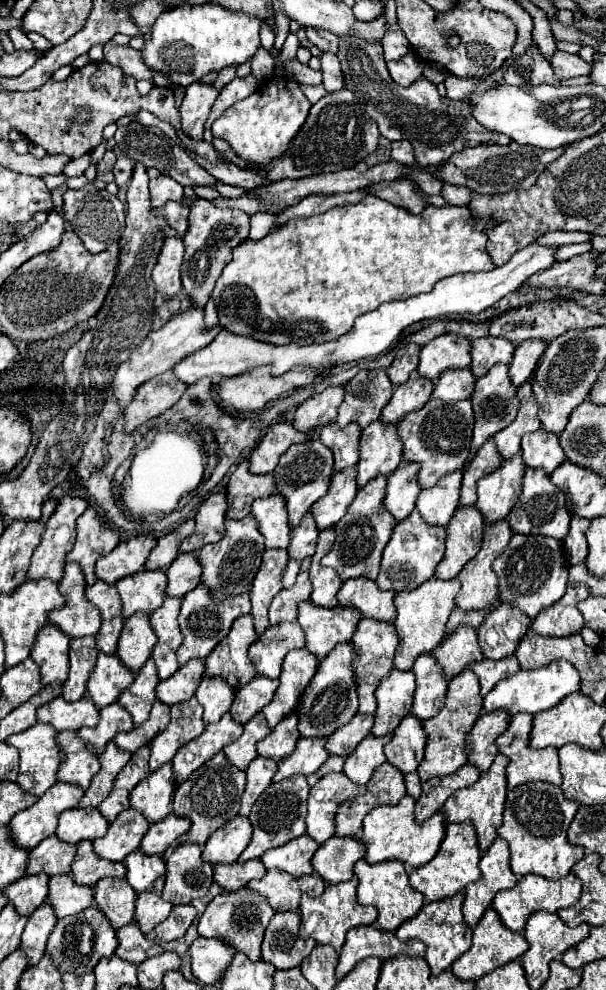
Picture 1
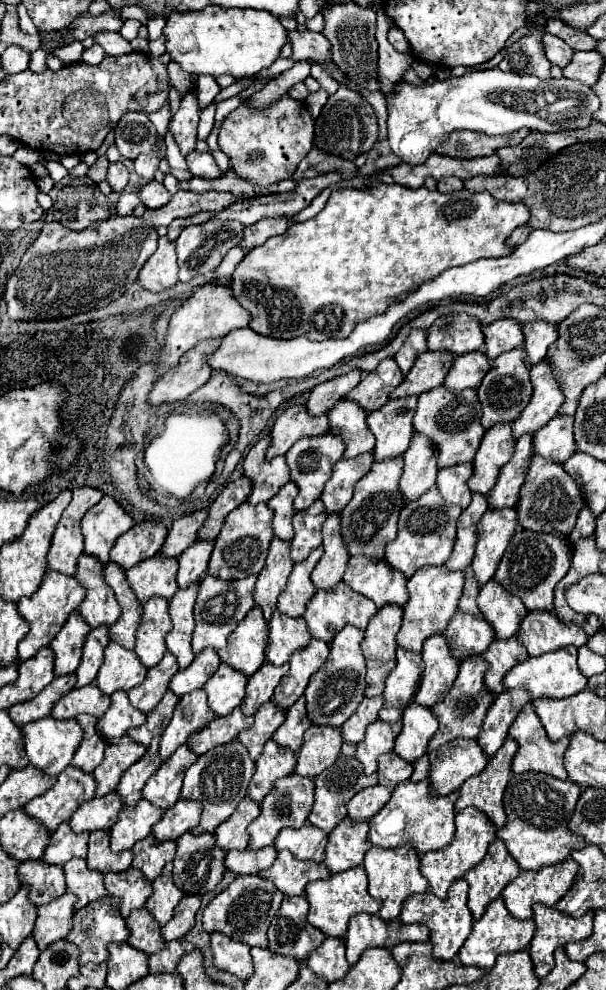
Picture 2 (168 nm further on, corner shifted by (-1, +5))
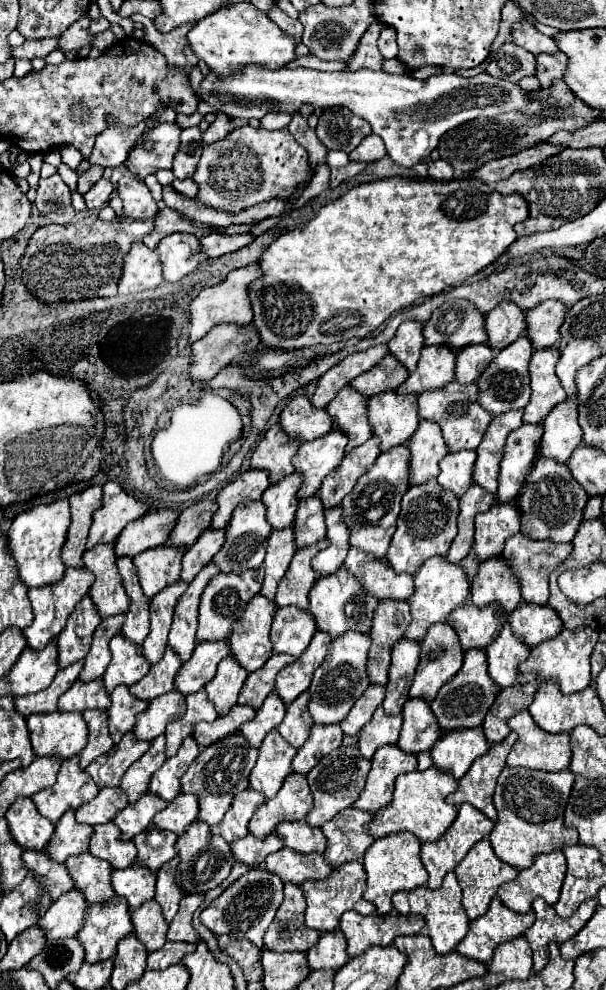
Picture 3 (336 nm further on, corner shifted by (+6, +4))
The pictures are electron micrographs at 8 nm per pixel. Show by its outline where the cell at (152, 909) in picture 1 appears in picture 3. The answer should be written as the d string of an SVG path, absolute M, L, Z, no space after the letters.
M173 858L165 866L161 866L161 870L157 872L155 900L163 908L163 918L167 922L173 920L173 916L175 916L175 912L179 908L179 900L181 900L181 890L177 888L177 882L175 882L175 868L177 868L177 864L179 864L179 858Z

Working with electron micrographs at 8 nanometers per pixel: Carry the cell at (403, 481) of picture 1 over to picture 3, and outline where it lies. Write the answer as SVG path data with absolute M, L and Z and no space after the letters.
M421 420L417 432L407 442L409 448L409 484L423 484L439 474L439 460L447 454L445 440L435 422Z

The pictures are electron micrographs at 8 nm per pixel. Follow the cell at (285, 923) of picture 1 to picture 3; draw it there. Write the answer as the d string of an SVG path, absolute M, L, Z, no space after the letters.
M285 884L285 900L265 932L265 948L273 952L307 952L311 946L315 946L321 932L305 926L303 912L303 890L295 884Z

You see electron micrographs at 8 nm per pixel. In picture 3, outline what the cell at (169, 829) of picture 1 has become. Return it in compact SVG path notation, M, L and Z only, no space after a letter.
M179 794L175 800L167 804L165 810L161 810L155 818L153 824L161 830L175 832L177 836L187 832L187 826L197 818L199 806L197 806L197 796L195 794Z

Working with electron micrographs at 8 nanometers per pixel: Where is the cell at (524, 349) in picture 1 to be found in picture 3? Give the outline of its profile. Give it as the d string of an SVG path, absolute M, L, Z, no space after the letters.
M547 300L527 312L527 338L535 350L551 348L559 342L559 326L563 324L567 306L559 300Z

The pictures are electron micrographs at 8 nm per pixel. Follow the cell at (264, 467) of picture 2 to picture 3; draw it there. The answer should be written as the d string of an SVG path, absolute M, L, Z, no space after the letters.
M279 424L271 426L251 454L251 468L263 468L269 472L269 482L277 484L281 478L293 472L291 458L297 452L299 442L287 442L287 436Z

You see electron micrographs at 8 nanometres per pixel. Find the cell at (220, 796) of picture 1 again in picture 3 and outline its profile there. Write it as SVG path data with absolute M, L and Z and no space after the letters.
M235 732L209 748L205 748L189 766L189 770L181 778L181 792L195 794L199 798L199 814L197 822L205 822L209 826L217 826L225 812L229 810L237 792L249 788L249 772L253 770L257 760L257 748L253 748L241 732Z

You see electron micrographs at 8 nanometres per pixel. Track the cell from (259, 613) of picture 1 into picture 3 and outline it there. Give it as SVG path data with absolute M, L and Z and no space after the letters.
M293 528L273 530L267 540L267 556L263 562L265 568L265 580L261 586L261 592L265 598L273 600L277 592L277 584L283 578L293 554L295 554L295 542L293 542Z

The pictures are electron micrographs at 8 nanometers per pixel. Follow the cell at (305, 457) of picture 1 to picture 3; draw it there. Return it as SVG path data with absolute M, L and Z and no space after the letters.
M331 430L325 436L303 442L293 456L295 472L303 476L301 488L297 492L299 498L315 496L323 478L335 470L343 458L343 450L347 444L347 436L341 430Z

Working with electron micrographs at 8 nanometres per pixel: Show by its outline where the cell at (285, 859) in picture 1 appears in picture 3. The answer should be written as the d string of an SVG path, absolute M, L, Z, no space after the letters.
M281 822L275 834L283 838L285 846L297 852L317 852L325 850L325 836L321 828L311 828L307 822Z

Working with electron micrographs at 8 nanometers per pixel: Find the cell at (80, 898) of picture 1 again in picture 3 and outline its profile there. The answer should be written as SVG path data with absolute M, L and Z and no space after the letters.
M83 852L67 858L65 868L75 882L75 888L83 892L87 904L99 904L113 896L113 888L109 880L113 868L107 862L95 858L89 852Z

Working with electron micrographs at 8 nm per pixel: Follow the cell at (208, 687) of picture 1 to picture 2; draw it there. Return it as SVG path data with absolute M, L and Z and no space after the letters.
M222 663L218 671L204 685L204 691L208 693L210 709L216 715L230 715L244 699L246 681L248 677L244 673Z

